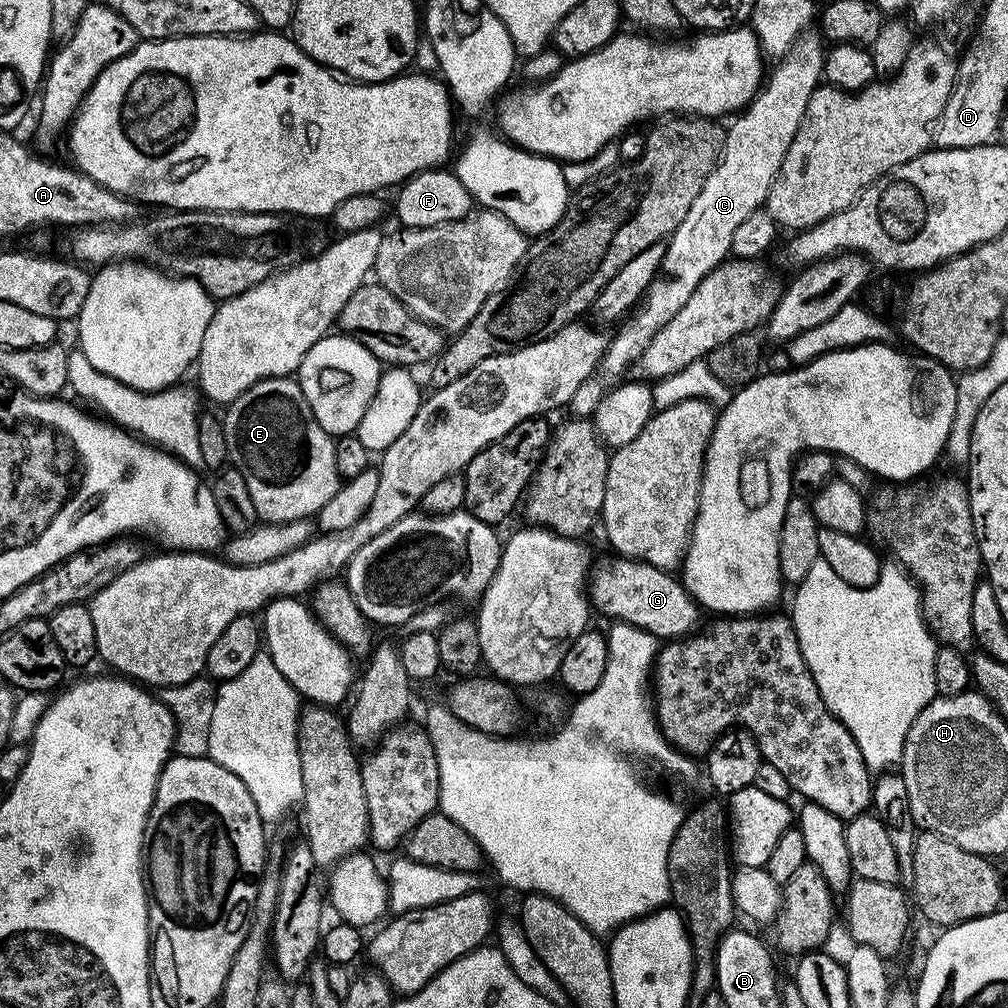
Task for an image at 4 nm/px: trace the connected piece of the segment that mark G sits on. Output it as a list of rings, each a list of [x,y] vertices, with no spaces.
[[[615,558],[600,564],[590,576],[590,604],[608,620],[622,621],[649,632],[660,642],[683,638],[697,627],[702,609],[671,571],[655,568],[641,560]]]

